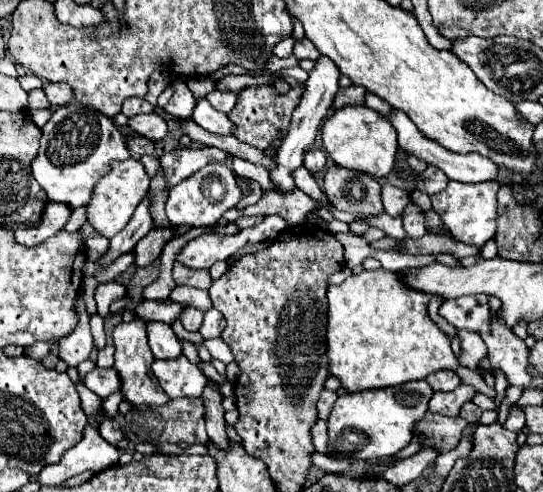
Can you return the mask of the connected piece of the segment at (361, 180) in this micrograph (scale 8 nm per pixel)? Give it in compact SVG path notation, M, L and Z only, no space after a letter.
M331 167L325 173L323 191L327 201L339 211L361 215L381 215L385 211L379 181L361 171Z

